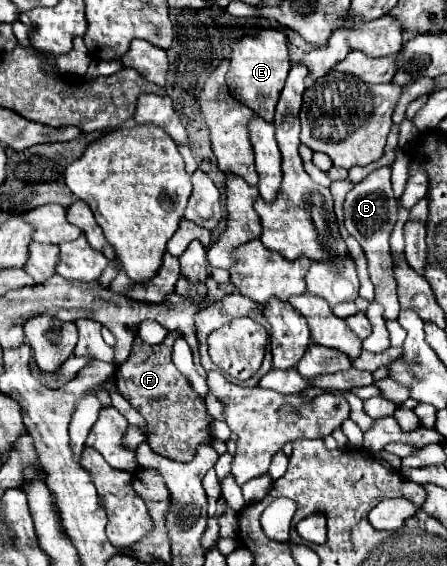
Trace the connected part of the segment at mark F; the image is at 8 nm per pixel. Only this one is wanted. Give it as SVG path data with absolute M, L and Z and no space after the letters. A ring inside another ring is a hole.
M168 334L162 344L150 346L134 338L132 354L126 362L116 366L114 378L118 392L144 416L148 422L148 442L150 448L170 460L190 462L196 454L196 448L212 440L210 424L212 416L206 410L204 400L194 392L188 378L178 372L172 362L172 342L174 334Z

